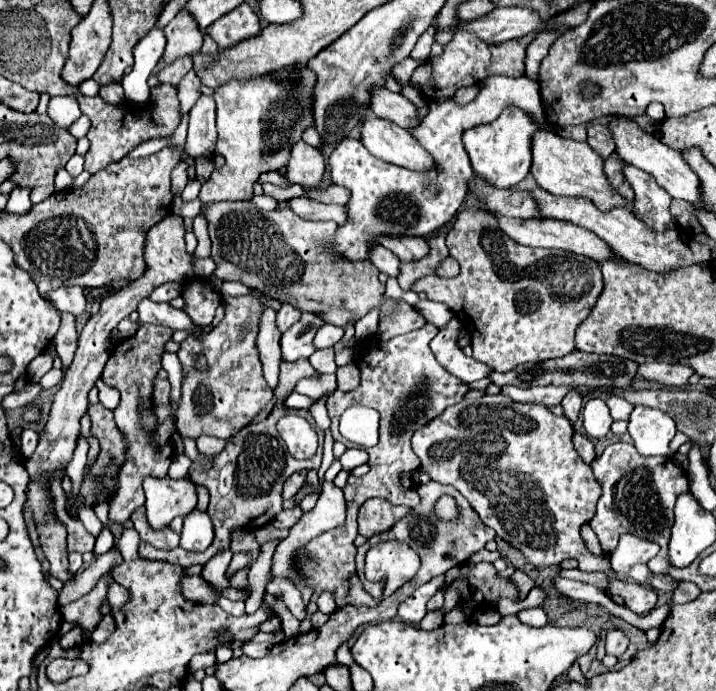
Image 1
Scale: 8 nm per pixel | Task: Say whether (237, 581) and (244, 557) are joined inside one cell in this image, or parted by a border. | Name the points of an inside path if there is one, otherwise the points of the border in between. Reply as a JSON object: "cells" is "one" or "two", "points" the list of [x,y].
{"cells":"two","points":[[230,577],[234,573],[238,572],[240,569],[243,569],[244,567],[249,567]]}

